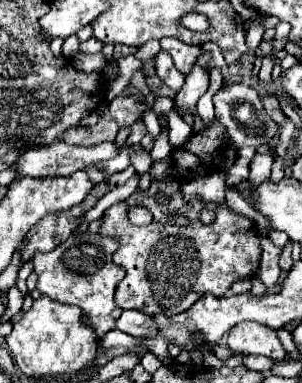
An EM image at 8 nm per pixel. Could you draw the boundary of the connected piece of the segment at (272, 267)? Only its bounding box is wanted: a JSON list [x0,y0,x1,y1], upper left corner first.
[257,235,283,291]

